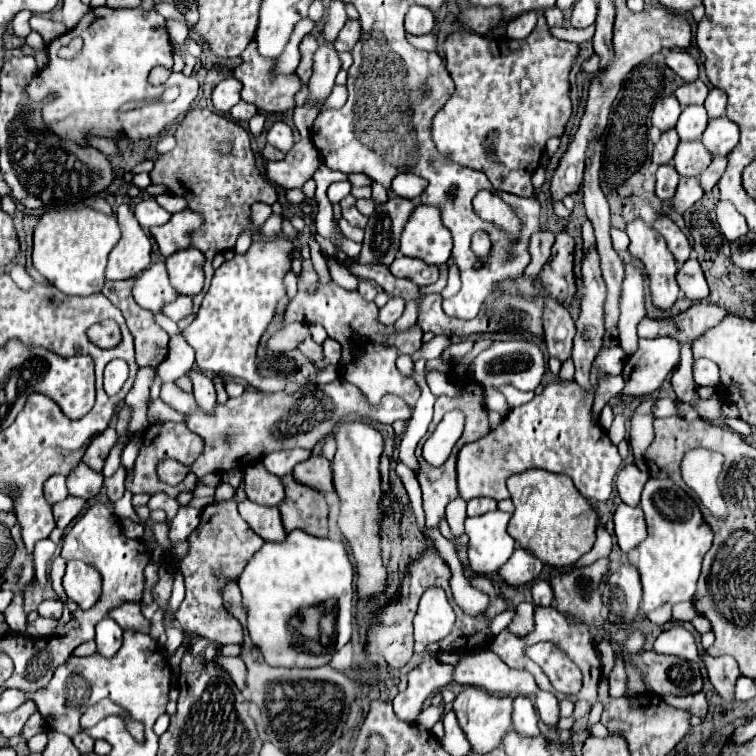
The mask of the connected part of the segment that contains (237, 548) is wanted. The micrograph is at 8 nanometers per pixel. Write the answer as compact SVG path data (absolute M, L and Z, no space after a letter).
M234 500L206 506L200 520L198 530L188 536L190 548L180 562L186 582L186 598L176 610L176 618L184 636L202 636L218 644L240 644L242 626L228 616L222 604L222 594L218 594L218 586L222 586L228 578L238 578L248 560L262 548L264 540L256 536L248 522L238 514Z

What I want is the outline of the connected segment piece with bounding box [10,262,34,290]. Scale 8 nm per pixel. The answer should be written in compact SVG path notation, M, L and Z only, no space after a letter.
M12 264L12 270L10 270L10 276L12 276L12 280L20 286L23 290L29 290L30 286L34 284L34 280L26 274L26 270L20 266L20 264Z

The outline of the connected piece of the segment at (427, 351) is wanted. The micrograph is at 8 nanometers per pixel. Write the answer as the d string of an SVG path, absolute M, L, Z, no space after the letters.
M434 336L430 342L424 342L422 348L412 356L413 362L424 358L424 360L430 360L430 358L438 358L442 354L442 350L450 344L450 338L446 336Z

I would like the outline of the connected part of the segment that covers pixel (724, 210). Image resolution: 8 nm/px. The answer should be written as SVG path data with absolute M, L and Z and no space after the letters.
M718 202L716 214L718 214L720 230L722 230L722 234L726 236L728 242L734 242L736 238L740 238L748 232L744 216L736 208L732 208L730 202Z

